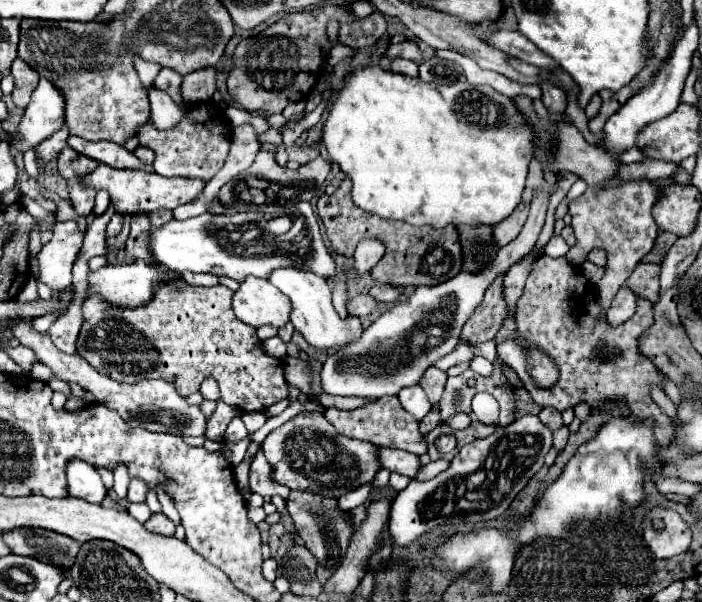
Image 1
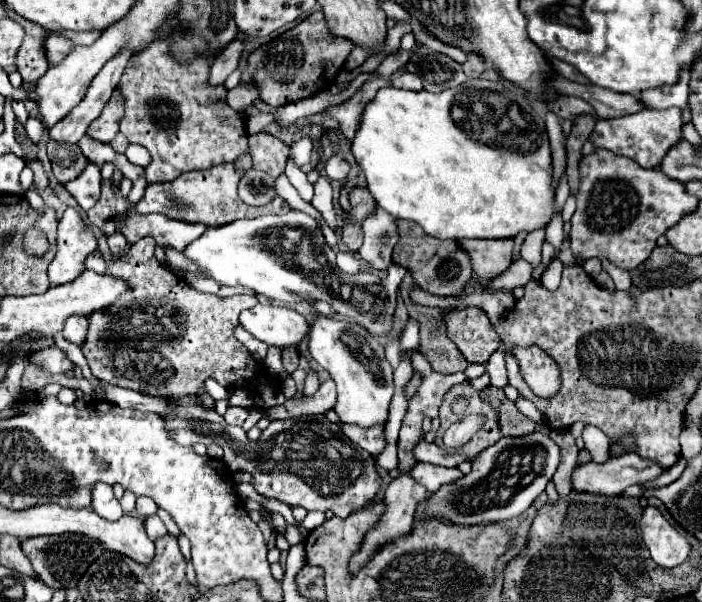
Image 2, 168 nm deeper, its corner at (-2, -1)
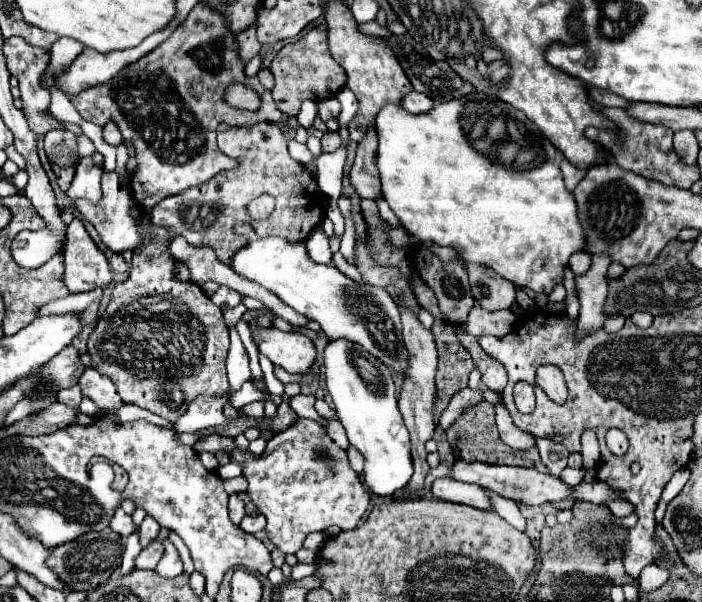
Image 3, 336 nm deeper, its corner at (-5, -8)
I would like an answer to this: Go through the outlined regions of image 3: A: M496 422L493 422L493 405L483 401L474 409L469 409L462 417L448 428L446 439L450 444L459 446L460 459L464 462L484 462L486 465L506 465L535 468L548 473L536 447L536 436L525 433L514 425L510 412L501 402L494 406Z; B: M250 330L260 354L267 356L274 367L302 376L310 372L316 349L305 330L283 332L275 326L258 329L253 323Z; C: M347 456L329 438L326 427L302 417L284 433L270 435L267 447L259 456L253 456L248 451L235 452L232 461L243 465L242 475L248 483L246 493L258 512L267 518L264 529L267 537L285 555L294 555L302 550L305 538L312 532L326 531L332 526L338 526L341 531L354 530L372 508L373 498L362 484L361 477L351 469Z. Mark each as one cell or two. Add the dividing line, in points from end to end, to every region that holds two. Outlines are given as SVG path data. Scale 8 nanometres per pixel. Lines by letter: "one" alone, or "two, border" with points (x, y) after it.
A: two, border (496, 422), (498, 437), (508, 448), (514, 450), (534, 448)
B: one
C: one

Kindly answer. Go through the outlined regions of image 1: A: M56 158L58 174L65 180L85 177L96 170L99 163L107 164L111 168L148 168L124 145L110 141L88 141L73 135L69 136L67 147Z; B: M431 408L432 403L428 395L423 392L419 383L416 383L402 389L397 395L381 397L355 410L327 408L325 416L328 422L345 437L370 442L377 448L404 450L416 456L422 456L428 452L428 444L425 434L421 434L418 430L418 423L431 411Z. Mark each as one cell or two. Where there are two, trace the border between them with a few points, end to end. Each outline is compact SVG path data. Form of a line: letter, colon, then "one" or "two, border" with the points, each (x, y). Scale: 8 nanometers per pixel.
A: two, border (67, 147), (72, 147), (99, 162)
B: two, border (397, 395), (401, 405), (419, 420)

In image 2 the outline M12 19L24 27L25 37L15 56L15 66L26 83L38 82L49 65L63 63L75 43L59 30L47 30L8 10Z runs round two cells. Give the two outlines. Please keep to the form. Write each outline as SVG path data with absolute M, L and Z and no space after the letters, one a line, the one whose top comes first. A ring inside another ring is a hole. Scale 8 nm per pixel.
M8 10L8 14L12 19L17 20L17 23L22 24L25 32L22 45L15 56L15 66L23 81L36 84L49 67L44 52L47 28L31 23L31 21L15 14L14 11Z
M47 30L44 39L44 52L49 65L63 63L75 43L59 30Z

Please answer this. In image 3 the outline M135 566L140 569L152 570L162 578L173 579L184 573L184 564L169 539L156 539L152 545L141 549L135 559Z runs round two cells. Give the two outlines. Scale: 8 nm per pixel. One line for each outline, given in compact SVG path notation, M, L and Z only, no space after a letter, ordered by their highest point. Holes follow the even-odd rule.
M156 539L156 541L152 542L152 545L149 545L149 547L141 549L141 552L135 559L135 566L138 569L142 568L154 571L164 555L164 550L165 547L161 540Z
M164 539L162 544L165 547L164 555L154 571L162 578L177 578L181 573L184 573L184 564L177 549L175 549L175 545L169 539Z

